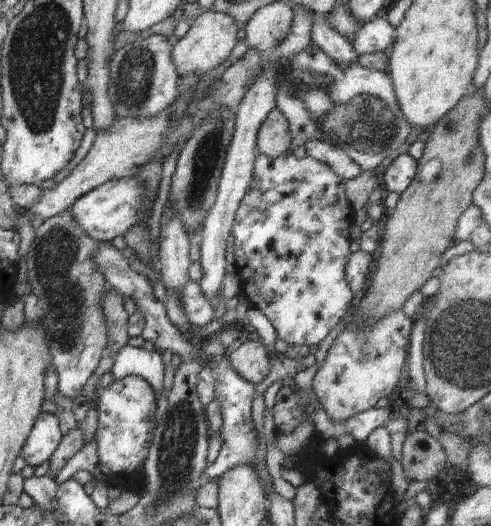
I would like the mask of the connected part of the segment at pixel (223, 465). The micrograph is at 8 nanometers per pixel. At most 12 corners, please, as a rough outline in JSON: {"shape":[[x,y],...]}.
{"shape":[[227,358],[212,359],[223,446],[203,476],[253,463],[255,385]]}

